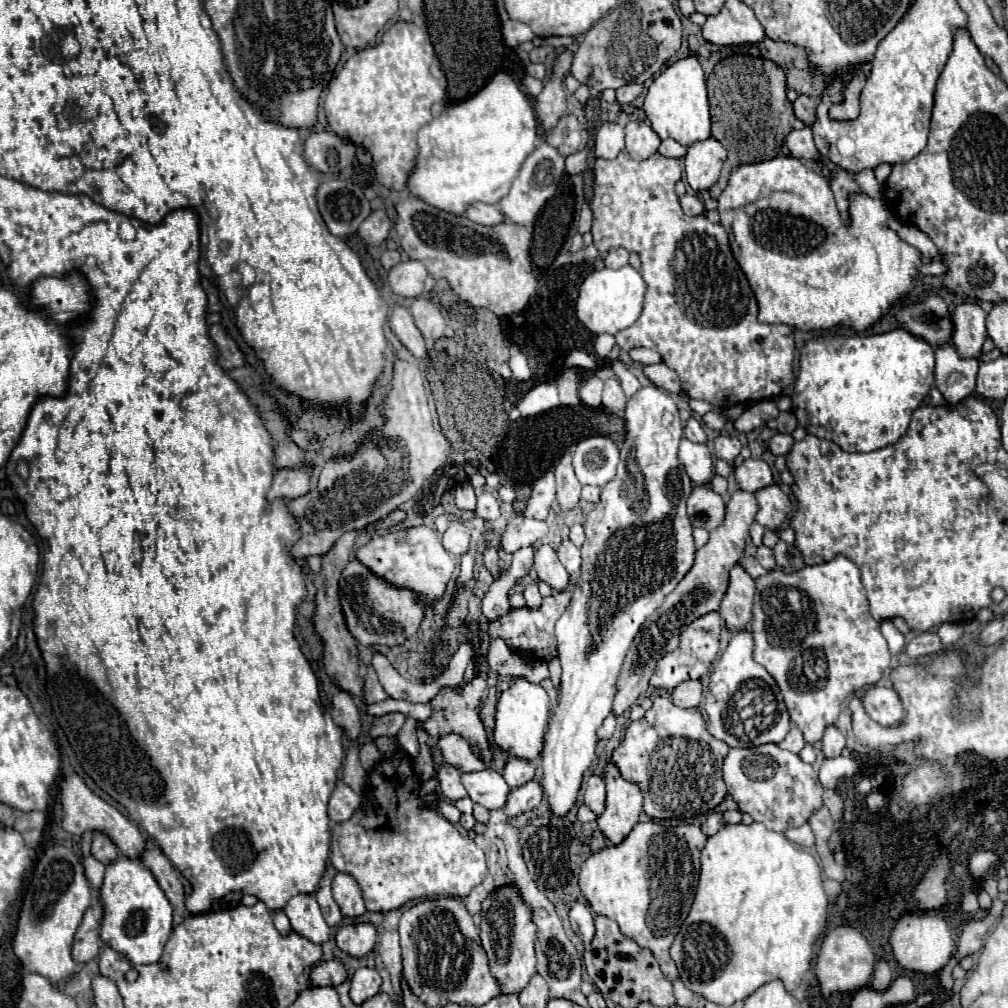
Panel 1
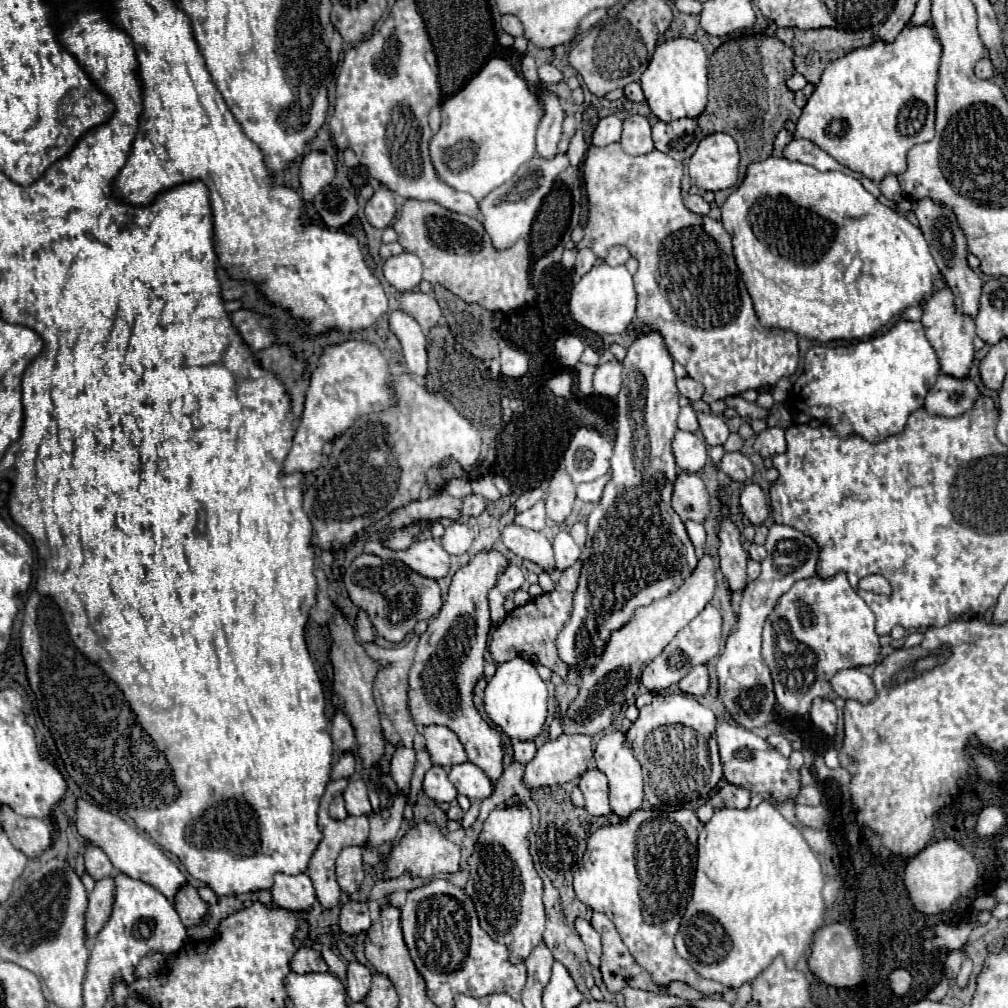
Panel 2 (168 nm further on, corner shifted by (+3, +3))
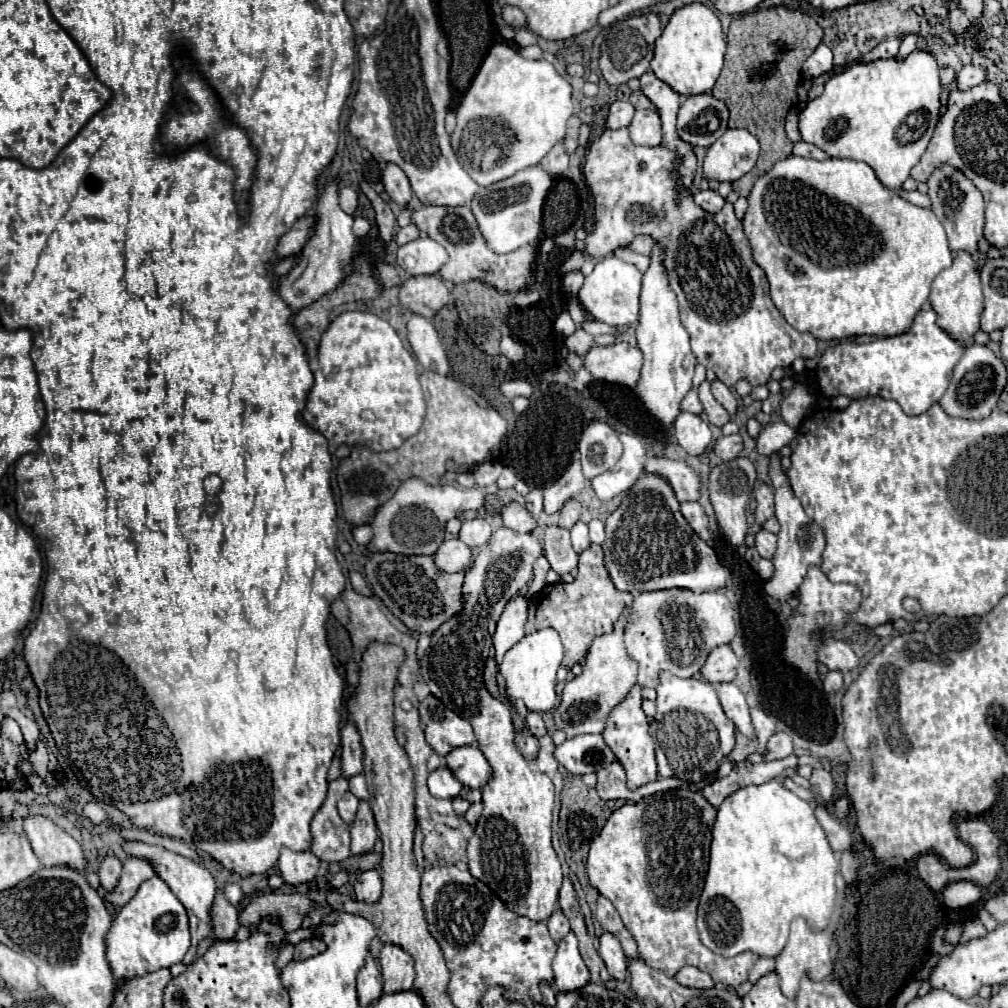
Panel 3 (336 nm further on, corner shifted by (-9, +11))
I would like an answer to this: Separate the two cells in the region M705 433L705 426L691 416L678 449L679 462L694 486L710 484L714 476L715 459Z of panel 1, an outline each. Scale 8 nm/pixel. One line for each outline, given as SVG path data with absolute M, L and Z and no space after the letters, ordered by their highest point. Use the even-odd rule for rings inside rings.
M693 416L688 419L687 424L685 424L684 427L684 436L686 439L690 439L690 441L694 441L694 443L709 443L709 440L707 440L707 435L709 434L707 429L705 429L705 426L703 424L700 424L699 421L694 418Z
M684 436L678 449L678 458L694 486L710 484L715 459L709 443L694 443Z

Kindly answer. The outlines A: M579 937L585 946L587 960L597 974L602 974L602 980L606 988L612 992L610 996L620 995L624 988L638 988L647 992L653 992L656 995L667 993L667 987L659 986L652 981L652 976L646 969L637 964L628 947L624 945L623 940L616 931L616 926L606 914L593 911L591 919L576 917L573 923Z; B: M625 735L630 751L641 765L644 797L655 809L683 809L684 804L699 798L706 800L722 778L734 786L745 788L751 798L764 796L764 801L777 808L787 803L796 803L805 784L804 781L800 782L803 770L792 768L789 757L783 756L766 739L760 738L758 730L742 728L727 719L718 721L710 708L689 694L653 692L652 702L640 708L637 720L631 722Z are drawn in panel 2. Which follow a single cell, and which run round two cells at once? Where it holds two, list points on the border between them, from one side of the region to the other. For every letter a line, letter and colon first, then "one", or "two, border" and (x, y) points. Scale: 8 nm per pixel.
A: two, border (590, 920), (591, 925), (600, 937), (600, 957), (597, 971)
B: two, border (717, 720), (715, 734), (723, 777)

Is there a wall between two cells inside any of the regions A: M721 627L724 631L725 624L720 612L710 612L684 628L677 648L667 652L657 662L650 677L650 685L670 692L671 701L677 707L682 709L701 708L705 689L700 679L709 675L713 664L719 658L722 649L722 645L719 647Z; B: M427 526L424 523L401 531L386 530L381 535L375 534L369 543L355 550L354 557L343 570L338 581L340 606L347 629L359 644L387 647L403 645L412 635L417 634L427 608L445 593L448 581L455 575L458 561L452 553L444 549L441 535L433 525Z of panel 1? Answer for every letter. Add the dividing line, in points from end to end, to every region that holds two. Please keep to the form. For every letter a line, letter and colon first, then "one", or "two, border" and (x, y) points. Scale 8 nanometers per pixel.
A: two, border (699, 679), (684, 680), (670, 692)
B: two, border (354, 555), (364, 565), (387, 581), (397, 586), (414, 590), (425, 599), (427, 607)

